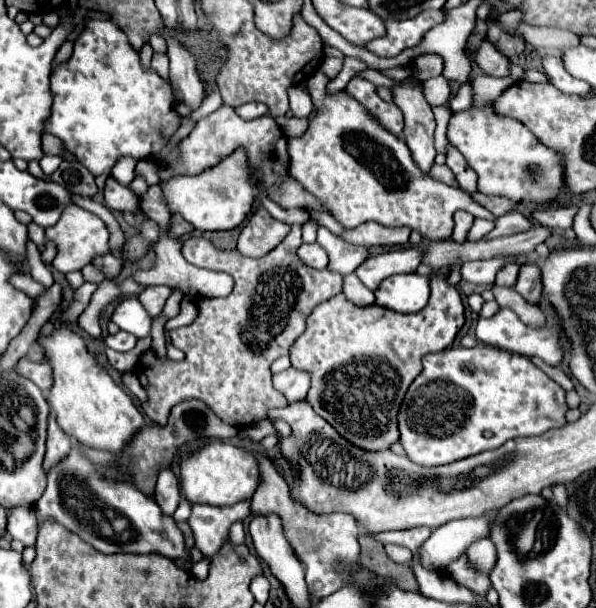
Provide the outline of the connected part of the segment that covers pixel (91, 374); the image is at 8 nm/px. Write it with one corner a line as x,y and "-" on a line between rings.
69,325
55,327
51,335
37,343
53,369
53,387
49,389
47,401
57,415
59,427
85,447
119,453
127,439
131,439
131,433
145,423
131,397
97,363
95,355
89,353
85,339

